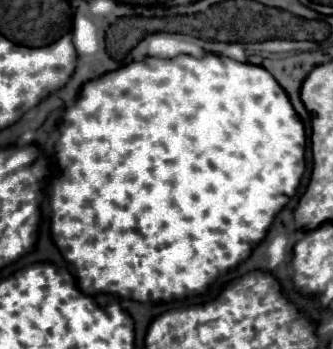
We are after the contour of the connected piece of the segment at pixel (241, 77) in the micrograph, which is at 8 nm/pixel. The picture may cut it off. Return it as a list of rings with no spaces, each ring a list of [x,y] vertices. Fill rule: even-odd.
[[[181,54],[171,60],[149,58],[145,62],[131,62],[115,72],[87,82],[81,88],[81,98],[77,100],[77,104],[67,110],[65,122],[71,122],[69,116],[75,110],[79,116],[73,116],[73,122],[79,120],[83,124],[85,118],[93,118],[93,122],[83,124],[83,128],[73,132],[73,136],[69,138],[63,136],[57,144],[57,164],[61,174],[57,174],[53,180],[51,222],[57,246],[61,254],[75,266],[79,288],[85,294],[117,294],[137,302],[149,302],[181,298],[185,296],[185,292],[205,292],[221,274],[229,272],[245,258],[249,258],[255,246],[265,238],[275,216],[297,192],[301,176],[305,172],[305,126],[293,110],[285,90],[265,68],[243,64],[227,56],[207,54],[205,58],[195,58],[189,54]]]

